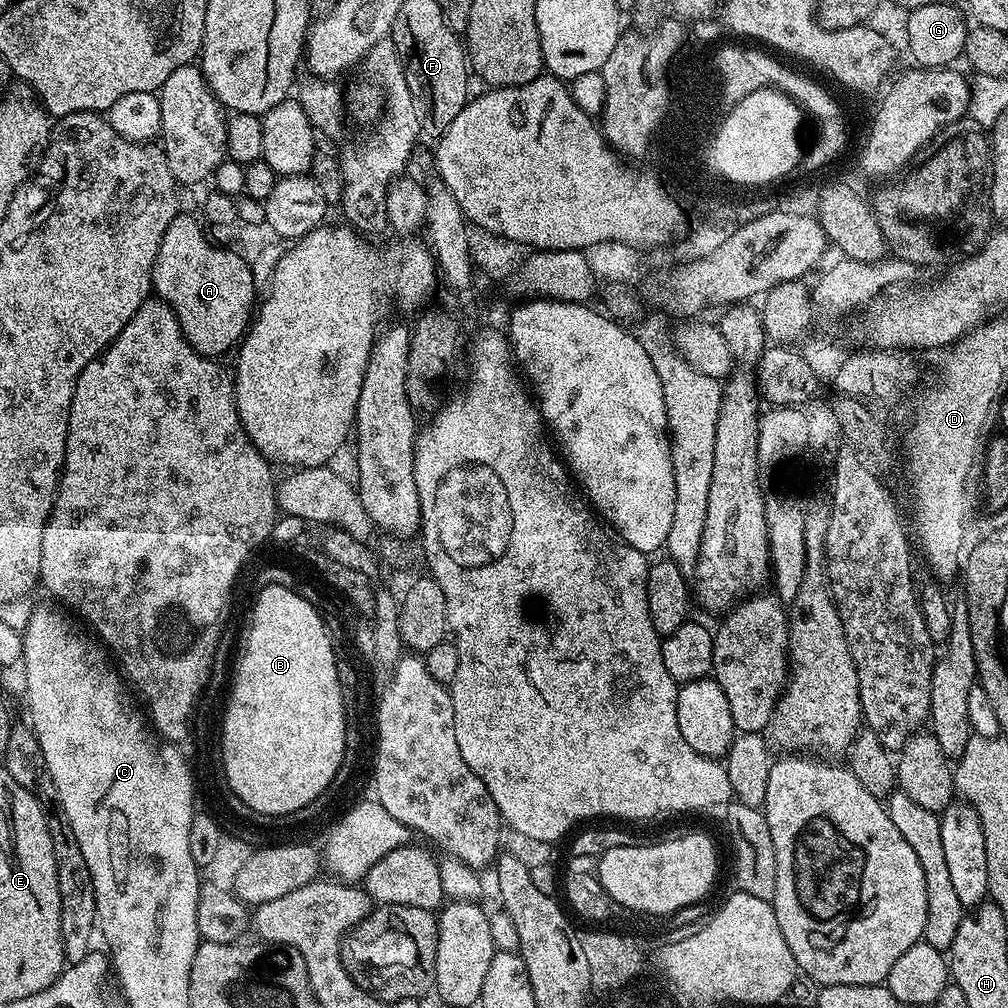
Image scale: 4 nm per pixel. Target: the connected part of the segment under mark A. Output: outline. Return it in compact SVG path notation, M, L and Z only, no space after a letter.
M178 214L174 222L166 226L166 234L162 234L162 246L158 250L158 258L152 271L152 292L172 307L174 314L180 319L182 334L194 350L204 356L220 358L223 352L228 352L231 348L233 351L248 331L254 316L254 305L257 303L258 277L252 271L251 263L240 258L231 247L213 243L199 219L196 221L194 217L184 215Z

